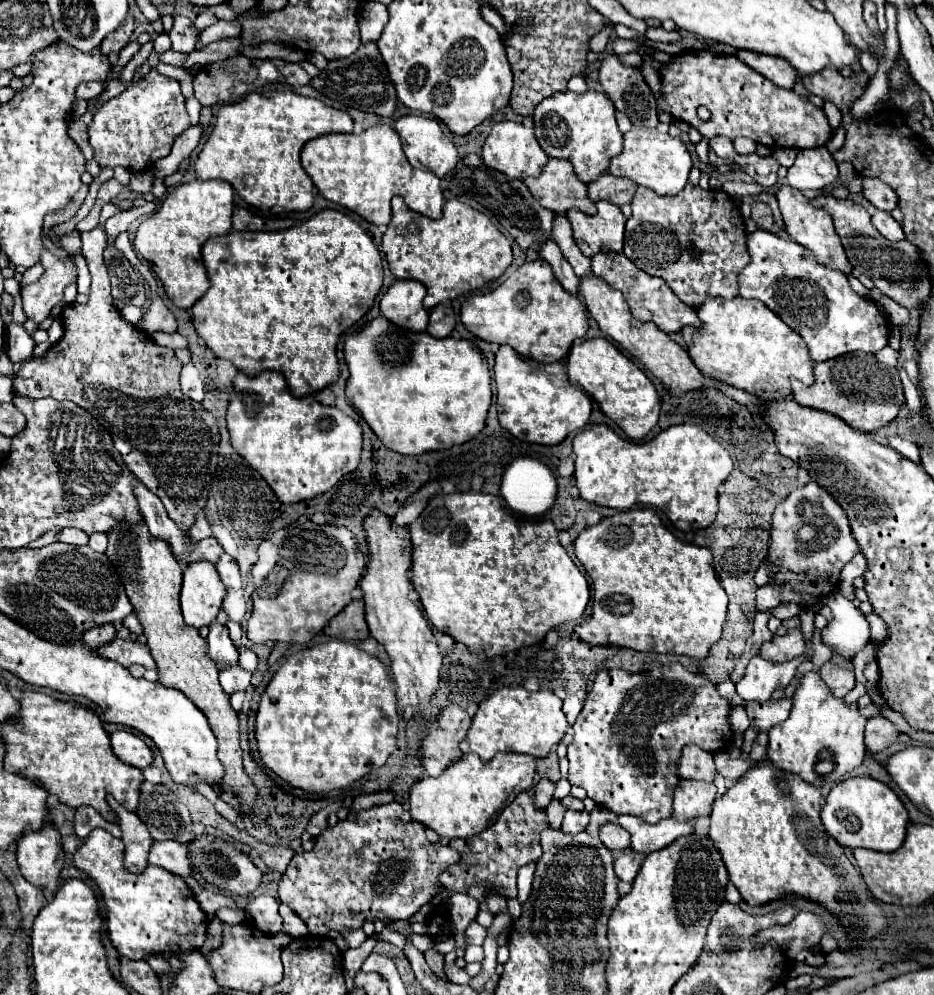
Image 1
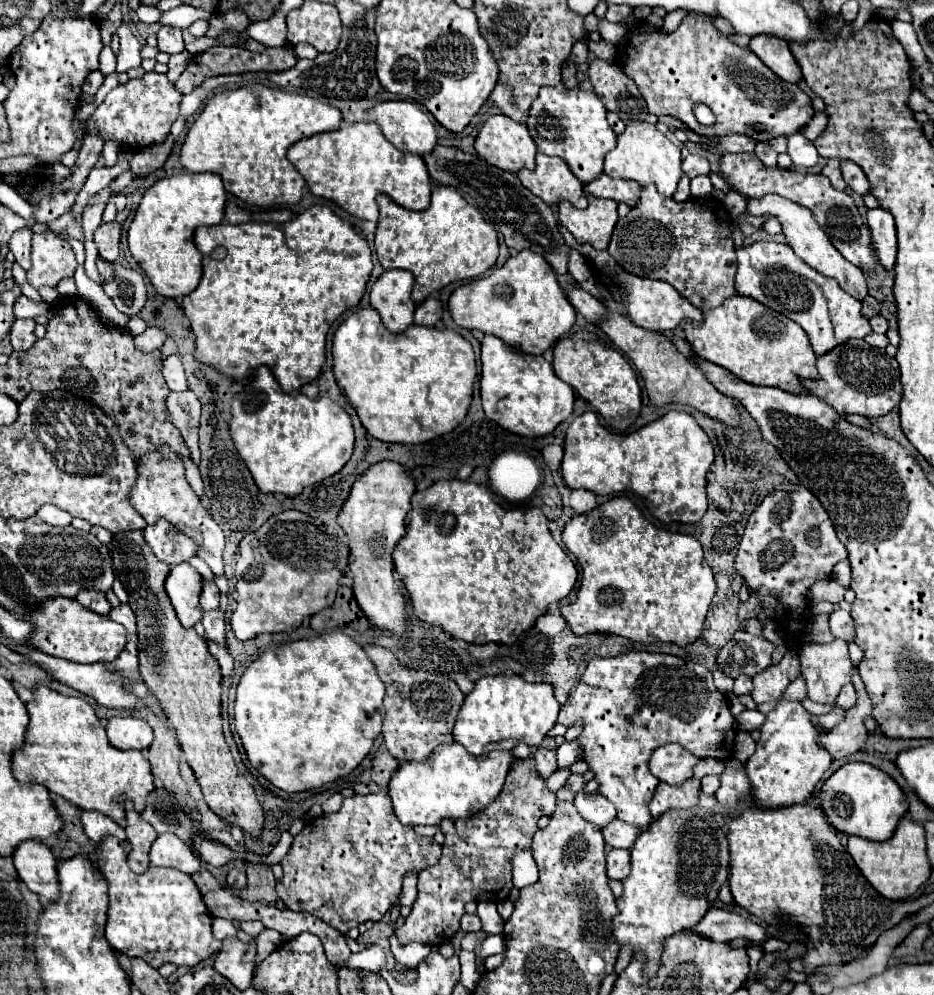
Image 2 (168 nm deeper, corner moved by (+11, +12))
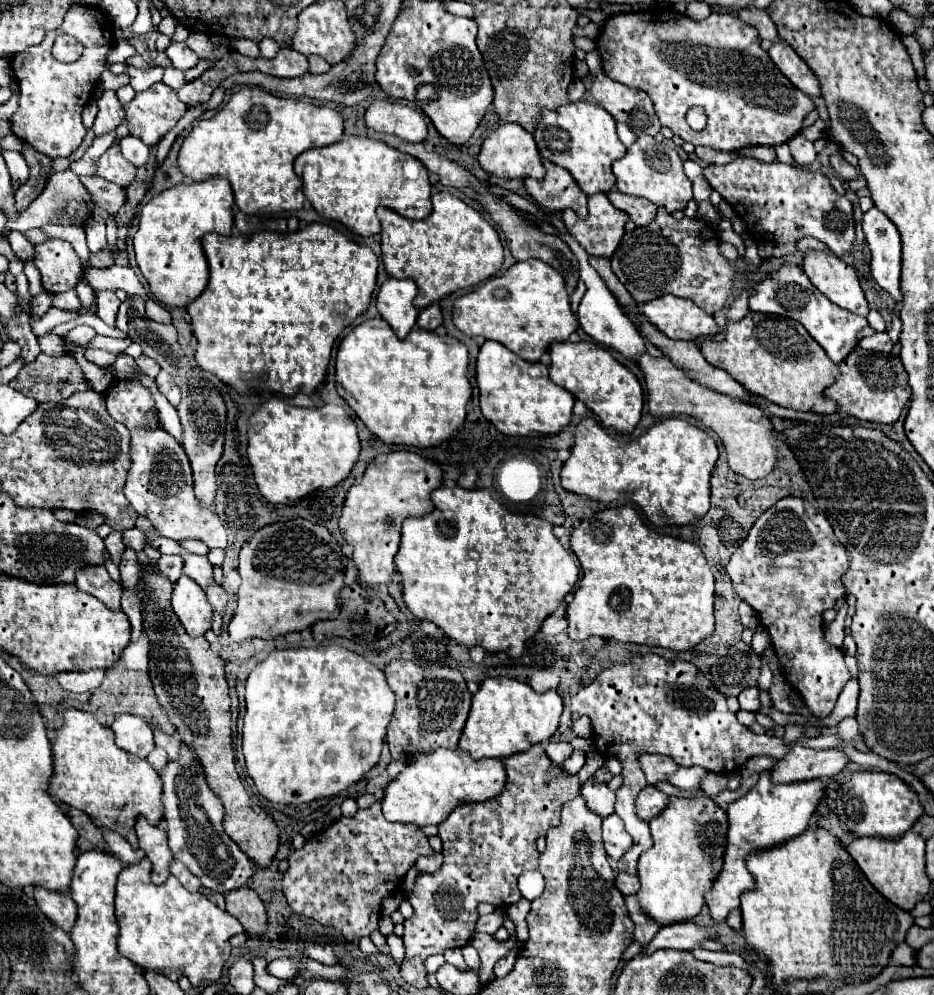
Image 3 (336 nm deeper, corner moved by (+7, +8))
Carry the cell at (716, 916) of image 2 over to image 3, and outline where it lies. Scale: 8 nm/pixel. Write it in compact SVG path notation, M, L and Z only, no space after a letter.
M677 922L663 926L655 938L645 946L645 954L653 954L659 948L673 948L673 950L689 950L695 946L701 946L701 940L709 938L705 928L695 926L693 922Z

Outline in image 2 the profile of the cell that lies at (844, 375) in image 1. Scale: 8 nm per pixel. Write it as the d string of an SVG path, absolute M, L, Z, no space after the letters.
M847 340L841 346L829 350L823 356L817 356L817 380L801 380L801 384L833 406L841 416L859 414L869 420L887 414L901 400L901 382L899 382L899 364L885 350L877 350L865 340Z

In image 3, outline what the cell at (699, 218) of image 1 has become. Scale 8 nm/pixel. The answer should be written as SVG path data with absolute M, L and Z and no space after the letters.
M665 208L657 210L649 228L635 228L633 234L623 236L621 246L611 258L611 268L637 304L673 294L693 300L707 314L715 314L733 290L733 270L719 254L717 232L697 218L683 218L679 222Z

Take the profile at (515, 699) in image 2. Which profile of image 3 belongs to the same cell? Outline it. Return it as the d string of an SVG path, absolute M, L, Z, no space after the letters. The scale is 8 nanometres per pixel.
M485 678L479 686L479 692L473 696L459 748L469 752L475 760L507 758L511 754L525 752L555 734L561 712L563 700L557 690L537 694L529 684L515 678Z

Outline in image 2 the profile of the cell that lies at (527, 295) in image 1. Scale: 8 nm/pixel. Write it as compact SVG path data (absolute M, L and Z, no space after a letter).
M529 250L511 256L487 278L459 286L449 298L449 312L457 326L499 336L511 348L533 356L551 348L575 324L575 308L561 290L553 268Z

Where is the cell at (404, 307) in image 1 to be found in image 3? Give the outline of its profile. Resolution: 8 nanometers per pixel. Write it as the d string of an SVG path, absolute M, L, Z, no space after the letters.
M389 278L377 294L377 310L393 332L403 340L413 328L419 310L413 306L417 286L413 280Z

